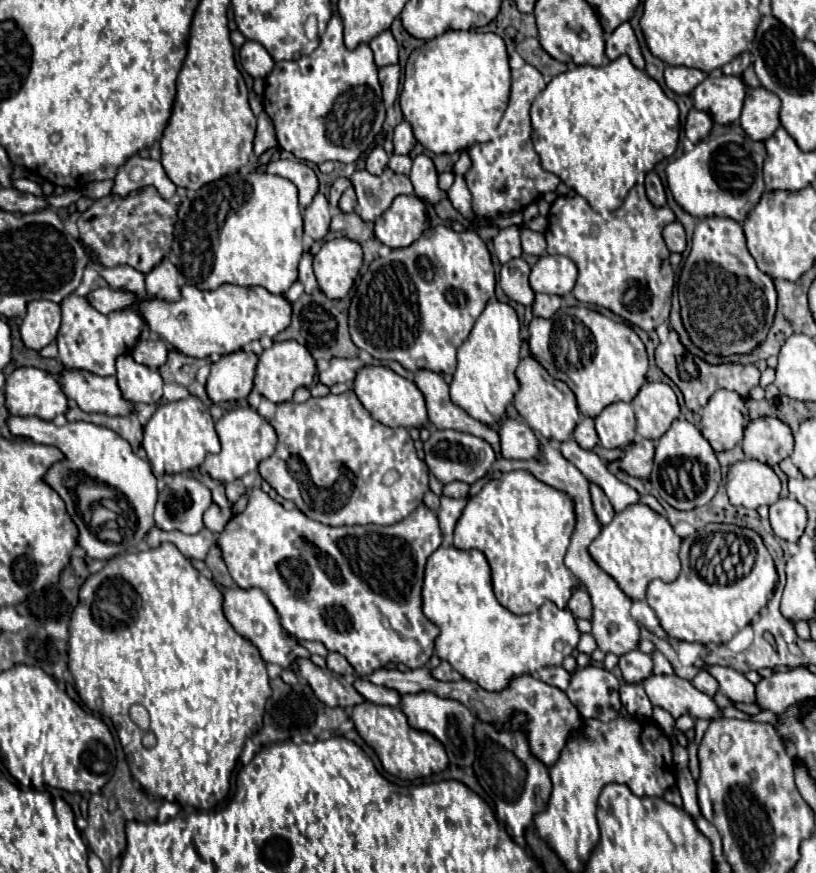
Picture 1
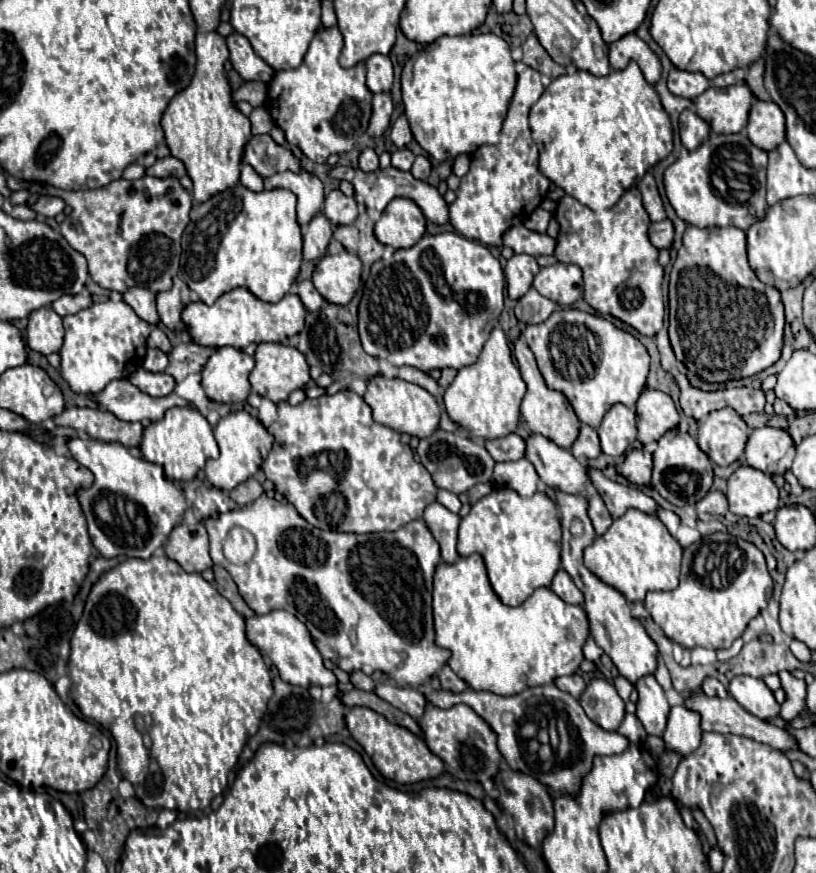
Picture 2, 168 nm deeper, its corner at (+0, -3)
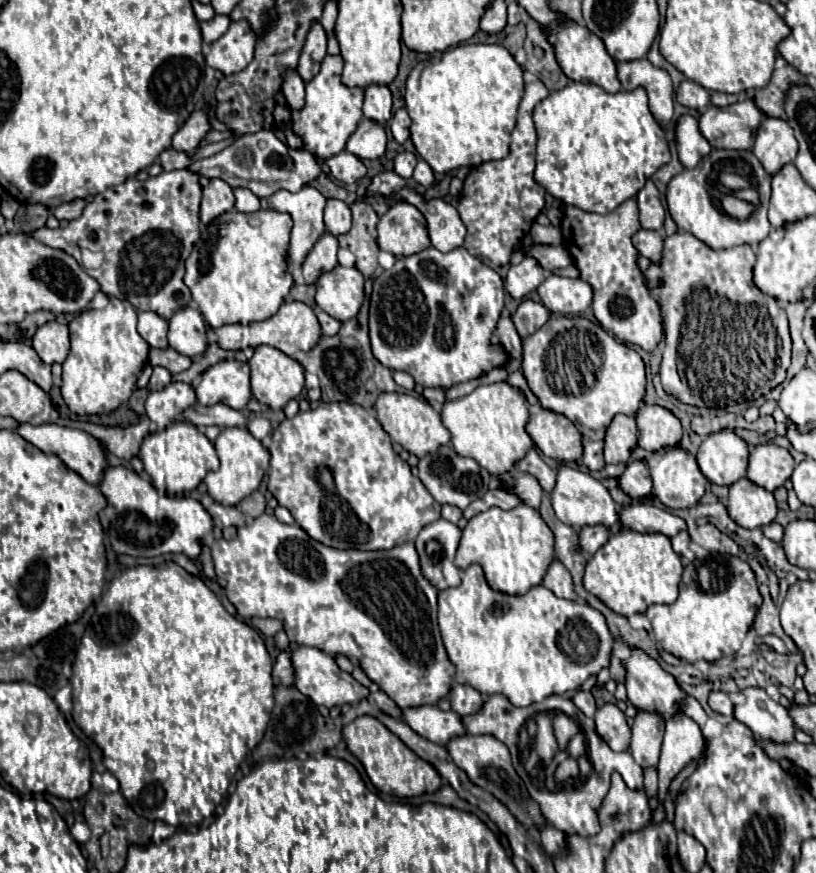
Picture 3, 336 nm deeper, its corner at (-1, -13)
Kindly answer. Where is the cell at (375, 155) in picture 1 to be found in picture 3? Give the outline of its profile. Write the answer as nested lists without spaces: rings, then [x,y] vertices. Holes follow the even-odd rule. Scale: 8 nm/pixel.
[[[342,151],[342,153],[326,159],[326,163],[330,165],[330,173],[342,183],[356,183],[356,181],[364,179],[368,173],[366,165],[348,151]]]

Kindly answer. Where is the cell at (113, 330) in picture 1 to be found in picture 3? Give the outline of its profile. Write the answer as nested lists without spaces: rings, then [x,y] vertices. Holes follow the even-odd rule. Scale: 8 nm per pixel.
[[[112,297],[110,303],[100,311],[82,311],[70,323],[70,353],[62,363],[62,397],[72,413],[78,415],[96,415],[96,413],[110,413],[120,403],[126,403],[136,389],[136,381],[144,369],[144,359],[148,363],[150,345],[144,343],[140,333],[136,331],[136,309],[124,301]]]

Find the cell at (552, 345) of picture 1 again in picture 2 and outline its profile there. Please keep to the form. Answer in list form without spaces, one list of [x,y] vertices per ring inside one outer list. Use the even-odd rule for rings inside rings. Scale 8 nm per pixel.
[[[567,309],[567,311],[555,311],[547,321],[539,325],[527,325],[523,331],[523,337],[531,351],[535,353],[537,367],[547,383],[549,389],[555,389],[563,393],[571,407],[575,409],[581,423],[587,423],[591,427],[599,427],[603,415],[609,411],[611,405],[623,403],[627,407],[635,407],[641,391],[645,389],[645,379],[649,373],[649,355],[647,349],[629,333],[617,329],[613,323],[589,315],[579,309]]]

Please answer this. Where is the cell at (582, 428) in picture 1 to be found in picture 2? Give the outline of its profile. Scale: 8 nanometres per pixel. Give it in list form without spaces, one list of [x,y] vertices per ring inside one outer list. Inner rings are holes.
[[[583,425],[581,427],[581,433],[577,437],[577,441],[573,443],[571,447],[571,453],[581,461],[589,461],[589,459],[595,459],[601,455],[601,445],[599,445],[599,437],[597,437],[597,431],[589,425]]]

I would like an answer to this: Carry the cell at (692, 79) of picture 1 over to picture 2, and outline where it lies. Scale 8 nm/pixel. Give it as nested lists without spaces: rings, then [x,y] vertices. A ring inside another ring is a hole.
[[[673,69],[669,73],[667,85],[669,85],[669,91],[673,95],[679,95],[679,97],[685,97],[685,99],[697,99],[711,83],[703,73]]]

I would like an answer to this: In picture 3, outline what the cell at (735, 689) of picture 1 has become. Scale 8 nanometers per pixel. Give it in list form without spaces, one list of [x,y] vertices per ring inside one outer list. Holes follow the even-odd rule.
[[[760,687],[742,689],[746,701],[734,707],[734,717],[752,729],[754,735],[778,743],[794,741],[794,721],[790,721],[788,709],[774,701]]]

